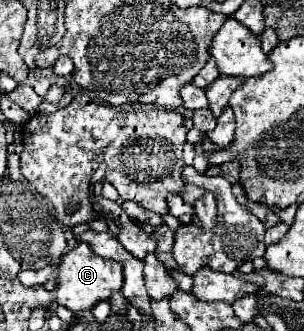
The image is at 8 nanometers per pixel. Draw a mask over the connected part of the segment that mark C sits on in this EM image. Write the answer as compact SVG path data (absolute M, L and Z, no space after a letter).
M79 243L73 251L69 251L63 257L59 267L47 265L39 271L29 269L29 271L21 271L17 277L25 287L43 285L47 279L55 277L57 279L57 289L55 289L57 303L67 307L73 313L79 313L79 311L85 311L85 309L93 309L99 301L109 299L115 291L121 289L121 285L123 285L123 265L113 261L113 259L103 259L103 257L91 253L91 249L87 249L87 245Z

